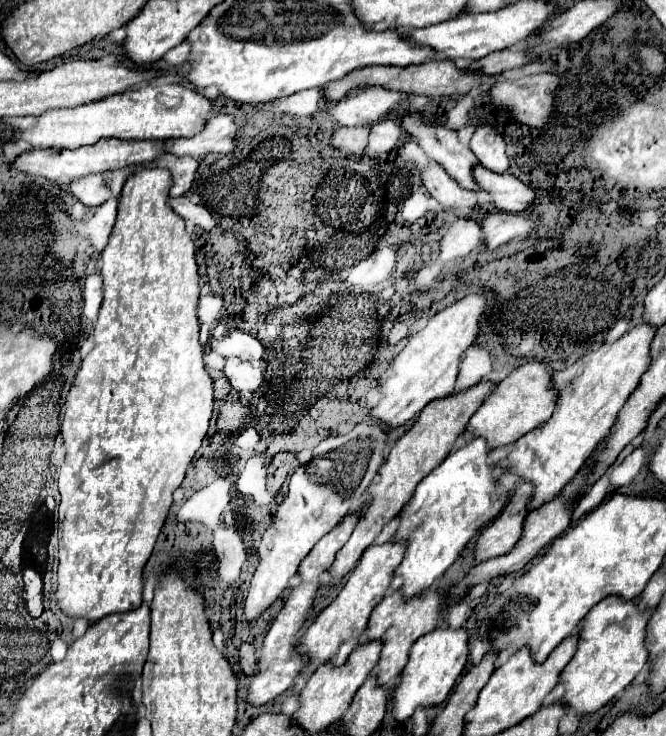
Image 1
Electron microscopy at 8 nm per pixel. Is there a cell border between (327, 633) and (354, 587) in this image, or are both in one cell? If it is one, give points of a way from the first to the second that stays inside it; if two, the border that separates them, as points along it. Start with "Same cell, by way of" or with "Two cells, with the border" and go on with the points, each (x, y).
Same cell, by way of (330, 636)

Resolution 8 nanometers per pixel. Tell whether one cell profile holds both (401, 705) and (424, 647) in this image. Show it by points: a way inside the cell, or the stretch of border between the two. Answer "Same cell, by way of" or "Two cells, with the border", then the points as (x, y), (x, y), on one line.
Same cell, by way of (430, 658)

